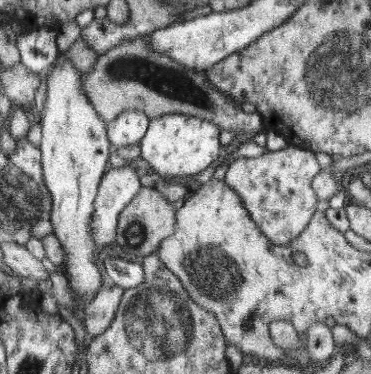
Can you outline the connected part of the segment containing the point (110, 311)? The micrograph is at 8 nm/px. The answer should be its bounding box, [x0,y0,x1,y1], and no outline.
[84,283,126,340]

